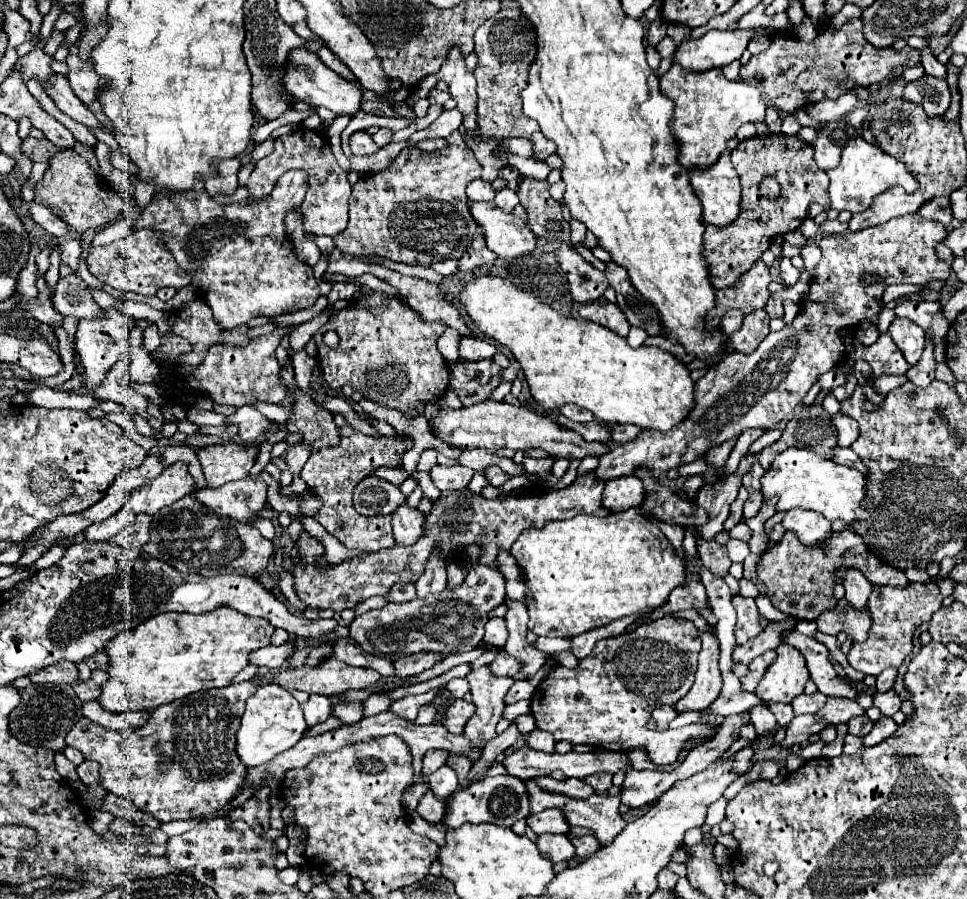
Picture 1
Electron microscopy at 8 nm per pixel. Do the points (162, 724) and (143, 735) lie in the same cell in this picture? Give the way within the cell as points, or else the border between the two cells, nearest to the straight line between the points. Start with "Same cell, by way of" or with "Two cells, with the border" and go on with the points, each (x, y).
Same cell, by way of (152, 728)

